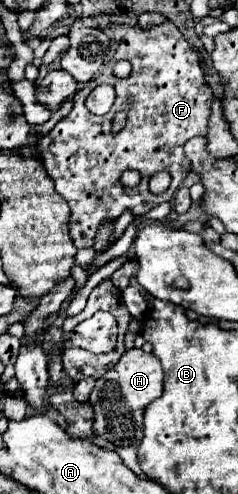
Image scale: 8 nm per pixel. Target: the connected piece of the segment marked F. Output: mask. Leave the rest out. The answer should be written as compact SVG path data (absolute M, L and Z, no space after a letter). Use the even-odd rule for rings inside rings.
M171 21L149 29L139 25L129 27L111 65L75 93L71 113L39 139L39 149L45 159L43 165L55 181L57 193L63 195L71 207L69 229L77 249L93 245L95 229L103 217L119 217L125 209L131 209L135 215L145 215L155 205L171 201L191 169L191 163L183 155L183 143L195 135L207 133L213 91L205 83L197 51ZM121 59L127 59L133 67L127 79L119 79L111 73L111 65ZM99 83L113 85L117 97L107 115L93 119L83 103ZM117 111L127 111L127 125L121 133L111 135L111 119ZM125 169L137 169L141 173L143 179L137 187L129 189L119 183ZM159 171L167 171L173 181L167 191L153 195L149 191L149 179Z

